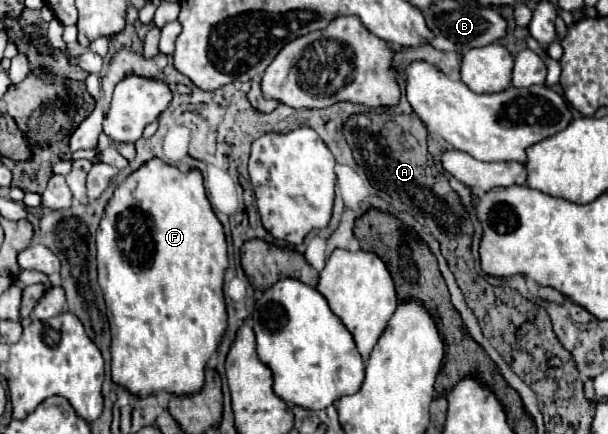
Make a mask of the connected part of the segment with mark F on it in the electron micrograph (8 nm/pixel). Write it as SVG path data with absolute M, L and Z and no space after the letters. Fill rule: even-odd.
M153 157L125 177L109 199L97 229L97 267L111 327L113 383L125 385L139 397L161 389L167 393L197 393L203 387L205 365L227 327L223 297L227 241L207 199L201 171L183 173L175 165Z

